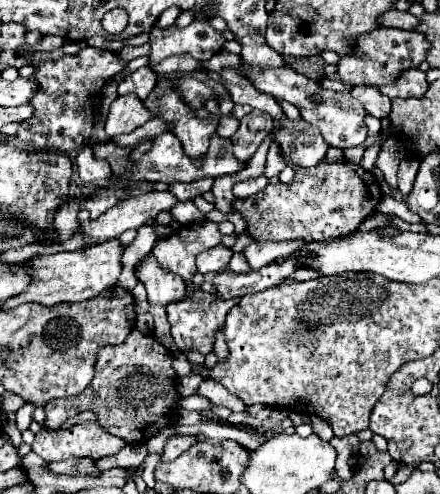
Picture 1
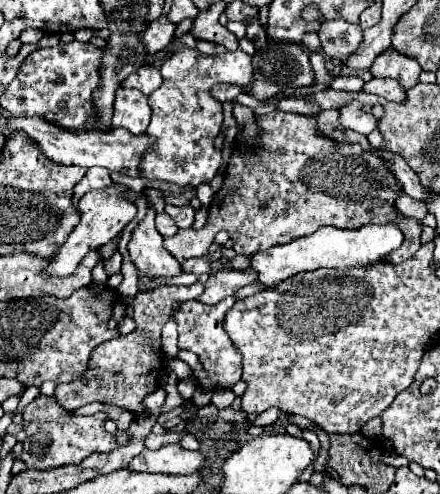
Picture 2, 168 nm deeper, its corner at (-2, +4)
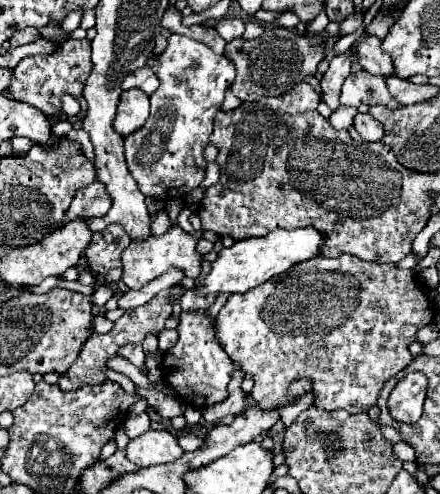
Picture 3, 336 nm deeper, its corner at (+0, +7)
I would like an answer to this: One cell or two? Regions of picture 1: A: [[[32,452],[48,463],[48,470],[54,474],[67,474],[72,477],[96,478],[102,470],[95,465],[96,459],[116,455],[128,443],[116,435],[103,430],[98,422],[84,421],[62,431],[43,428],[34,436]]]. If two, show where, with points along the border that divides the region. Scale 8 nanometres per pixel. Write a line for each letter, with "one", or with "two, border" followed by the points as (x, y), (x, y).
A: two, border (94, 460), (90, 457), (71, 457), (48, 464)

